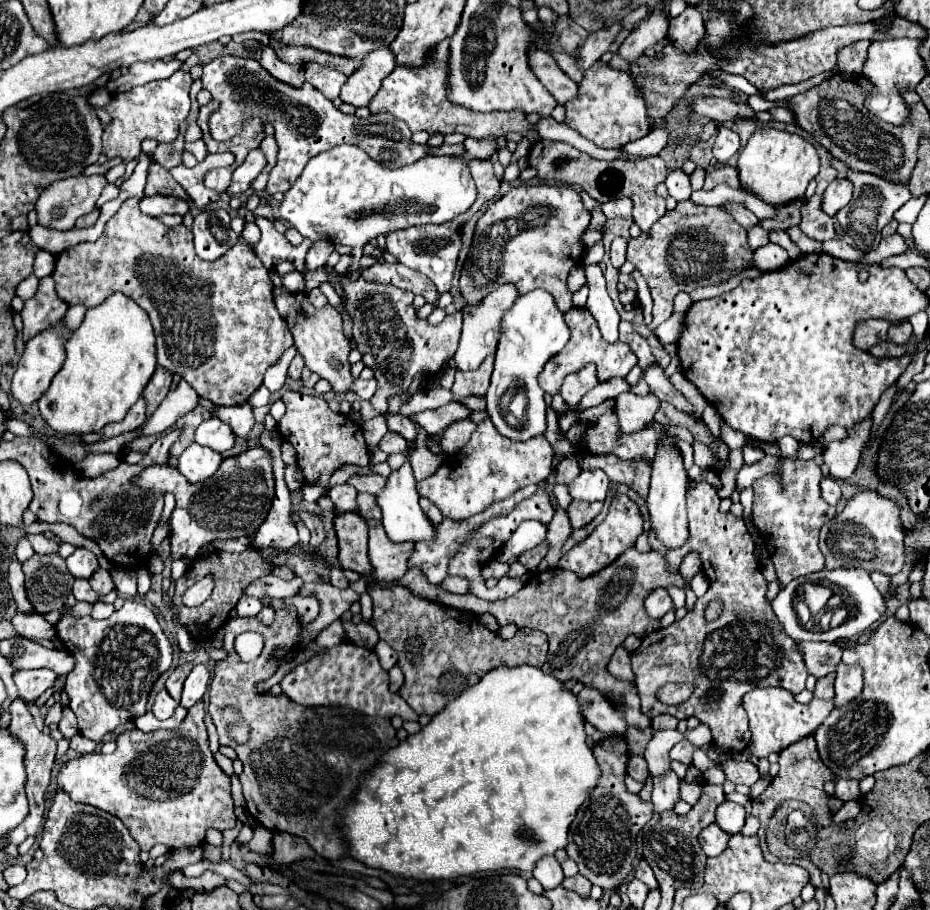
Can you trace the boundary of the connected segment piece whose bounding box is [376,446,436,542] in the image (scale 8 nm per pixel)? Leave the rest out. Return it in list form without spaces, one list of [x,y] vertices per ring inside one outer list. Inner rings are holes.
[[[412,446],[406,452],[406,462],[402,464],[402,468],[394,470],[388,476],[386,488],[376,496],[378,504],[382,508],[382,524],[386,528],[386,534],[390,540],[394,542],[418,542],[418,540],[434,540],[436,536],[436,524],[430,524],[430,520],[426,520],[420,504],[418,504],[418,490],[416,490],[416,478],[410,466],[410,454],[412,454]]]

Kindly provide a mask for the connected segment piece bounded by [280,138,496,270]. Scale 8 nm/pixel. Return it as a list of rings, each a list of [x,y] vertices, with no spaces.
[[[484,138],[464,140],[466,154],[464,156],[424,156],[422,160],[402,166],[396,170],[384,168],[380,162],[372,160],[366,152],[360,148],[342,144],[332,150],[326,150],[318,156],[314,156],[304,172],[298,176],[294,186],[284,194],[284,200],[280,204],[280,218],[286,220],[290,226],[294,226],[304,238],[310,240],[330,240],[352,246],[352,270],[358,270],[358,262],[362,258],[362,246],[376,238],[378,234],[388,234],[394,228],[408,228],[408,226],[420,226],[420,224],[444,224],[452,220],[458,214],[464,214],[470,210],[470,206],[476,200],[476,184],[470,176],[468,162],[472,158],[488,160],[496,152],[496,140]]]

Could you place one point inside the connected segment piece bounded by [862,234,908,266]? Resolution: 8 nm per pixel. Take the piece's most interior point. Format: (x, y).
(894, 245)

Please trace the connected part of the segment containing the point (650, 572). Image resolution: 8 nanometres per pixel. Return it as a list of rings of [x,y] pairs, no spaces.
[[[630,548],[612,564],[588,578],[580,578],[574,572],[562,568],[538,572],[530,576],[528,584],[520,592],[516,592],[508,600],[498,602],[486,602],[474,594],[452,594],[448,590],[442,590],[440,584],[426,584],[426,580],[422,580],[422,568],[410,568],[400,580],[381,581],[380,584],[384,587],[410,586],[412,592],[420,598],[440,600],[446,606],[470,610],[474,614],[490,612],[496,616],[500,626],[514,622],[518,624],[518,628],[544,632],[550,642],[548,660],[542,666],[544,672],[556,676],[562,682],[576,678],[582,680],[586,686],[596,686],[598,690],[606,692],[606,696],[610,696],[610,700],[614,700],[620,710],[626,712],[626,720],[630,726],[638,730],[650,728],[650,718],[640,710],[640,698],[636,688],[632,688],[628,682],[614,678],[608,672],[608,662],[626,636],[646,636],[660,628],[658,620],[646,616],[642,606],[644,598],[658,586],[684,586],[680,574],[666,572],[666,562],[658,552],[640,554],[636,548]]]

